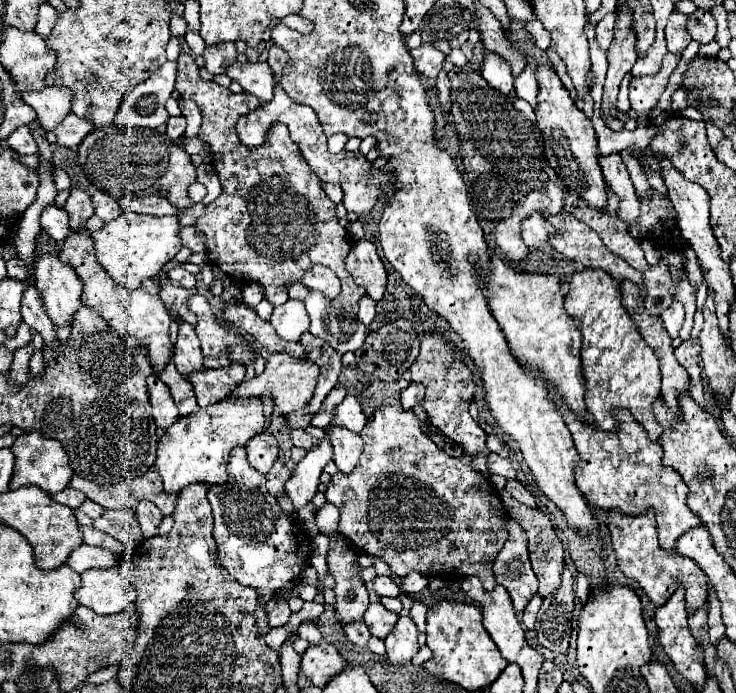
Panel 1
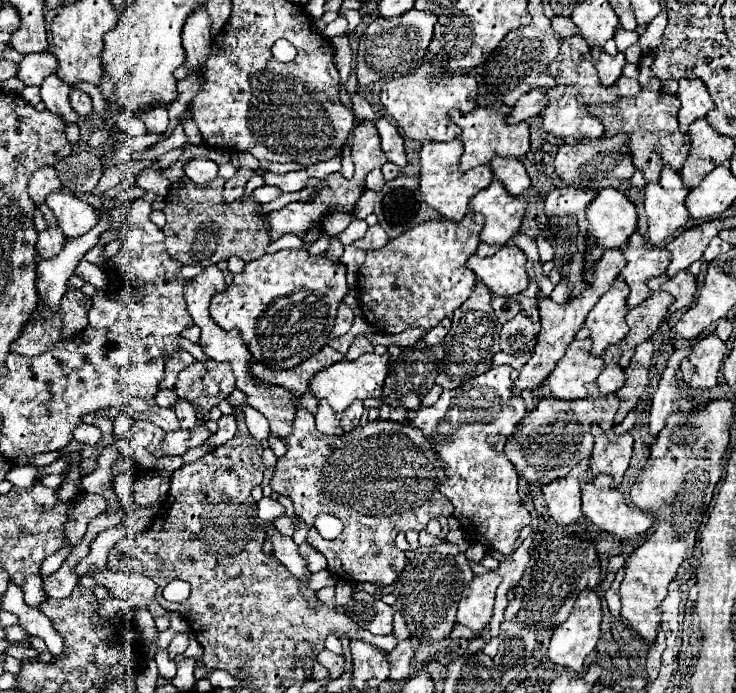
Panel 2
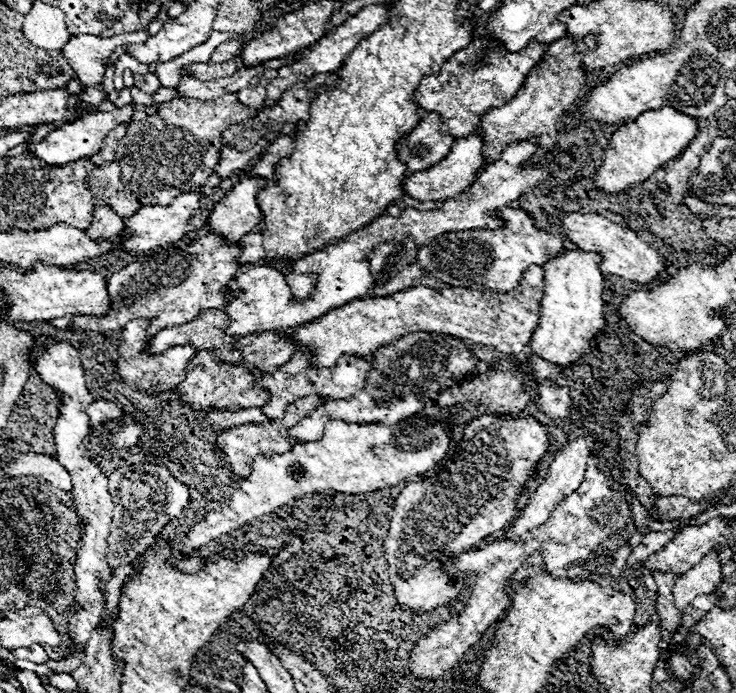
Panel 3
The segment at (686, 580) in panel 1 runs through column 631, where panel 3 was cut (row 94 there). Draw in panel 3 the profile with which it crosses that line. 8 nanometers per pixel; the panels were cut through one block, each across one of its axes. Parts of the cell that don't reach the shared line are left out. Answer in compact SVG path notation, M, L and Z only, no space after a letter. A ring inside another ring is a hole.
M564 36L548 44L542 60L530 70L516 96L510 102L506 102L506 106L490 108L480 118L478 132L482 136L486 162L494 162L500 156L502 148L506 148L508 144L524 142L524 140L538 142L534 162L538 162L546 152L550 152L556 144L560 118L572 108L580 88L584 86L584 80L586 80L586 72L580 66L580 56L574 52L574 40Z

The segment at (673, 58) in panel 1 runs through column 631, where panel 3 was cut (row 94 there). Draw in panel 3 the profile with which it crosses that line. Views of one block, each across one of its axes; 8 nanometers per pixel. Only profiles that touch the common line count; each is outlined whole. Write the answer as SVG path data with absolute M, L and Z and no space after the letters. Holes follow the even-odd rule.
M96 84L92 88L86 88L79 94L79 99L92 105L98 105L108 98L108 94L103 90L101 84Z

